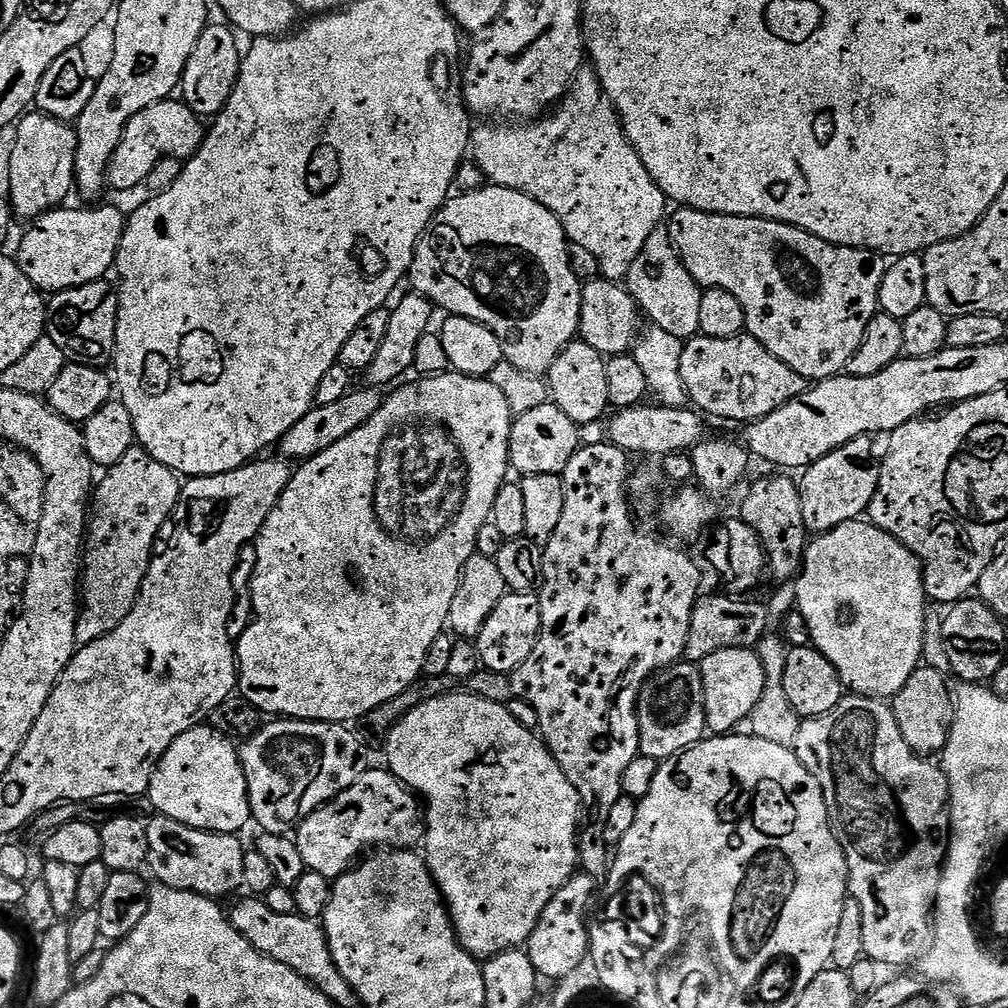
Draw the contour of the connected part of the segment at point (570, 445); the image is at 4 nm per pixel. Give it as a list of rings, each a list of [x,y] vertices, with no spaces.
[[[547,402],[513,419],[508,447],[508,463],[511,471],[520,472],[521,477],[534,474],[560,476],[566,462],[574,458],[574,454],[581,446],[577,424],[570,418],[566,418],[566,414],[562,414],[562,410],[558,410],[556,404]]]

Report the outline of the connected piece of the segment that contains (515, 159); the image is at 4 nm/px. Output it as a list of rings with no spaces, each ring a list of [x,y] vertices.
[[[581,67],[572,80],[570,91],[551,114],[531,122],[484,122],[473,127],[470,141],[471,159],[480,167],[485,181],[497,188],[518,190],[534,202],[546,206],[562,226],[571,243],[590,250],[600,263],[600,276],[613,282],[627,277],[634,258],[646,246],[646,238],[661,227],[665,219],[666,198],[650,178],[650,170],[642,166],[642,158],[634,150],[620,123],[620,113],[613,108],[596,77],[596,69]]]

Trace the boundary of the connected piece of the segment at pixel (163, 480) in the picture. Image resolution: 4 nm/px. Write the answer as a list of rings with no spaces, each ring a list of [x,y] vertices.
[[[134,446],[103,475],[101,480],[99,477],[90,497],[90,519],[86,524],[86,543],[82,549],[82,607],[76,625],[76,642],[80,646],[108,636],[130,614],[148,573],[148,564],[157,547],[156,539],[171,521],[176,503],[180,501],[182,487],[181,477],[177,473],[162,466],[158,458],[139,446]]]

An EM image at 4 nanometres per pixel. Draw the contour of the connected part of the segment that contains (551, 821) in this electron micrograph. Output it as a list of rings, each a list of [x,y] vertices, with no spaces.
[[[467,690],[454,692],[422,702],[414,710],[407,712],[388,731],[386,767],[403,784],[407,784],[412,789],[426,809],[428,837],[424,840],[422,852],[427,859],[428,869],[434,882],[440,887],[440,894],[443,896],[448,914],[452,918],[452,925],[456,928],[456,937],[460,939],[460,945],[477,960],[483,962],[492,956],[511,952],[527,945],[534,926],[538,926],[538,922],[542,918],[546,906],[554,898],[554,894],[558,894],[558,890],[562,890],[562,886],[577,871],[576,840],[578,844],[578,833],[582,828],[582,805],[578,790],[574,790],[570,778],[566,778],[562,766],[558,766],[548,745],[533,729],[522,726],[522,722],[518,722],[518,718],[514,718],[514,714],[510,714],[510,710],[503,704],[490,702],[481,696],[473,696]]]

